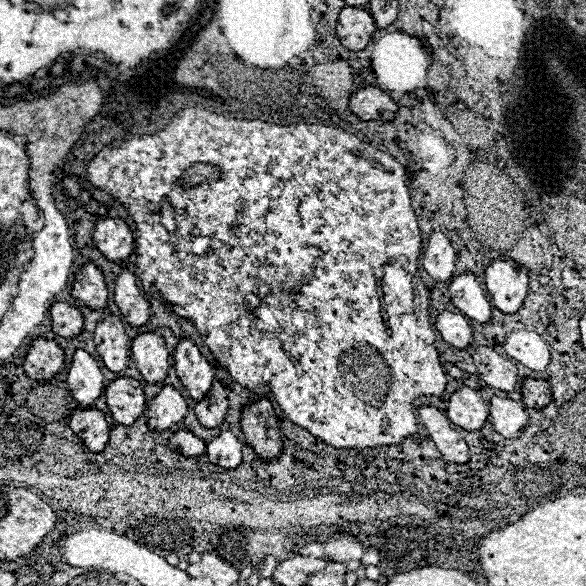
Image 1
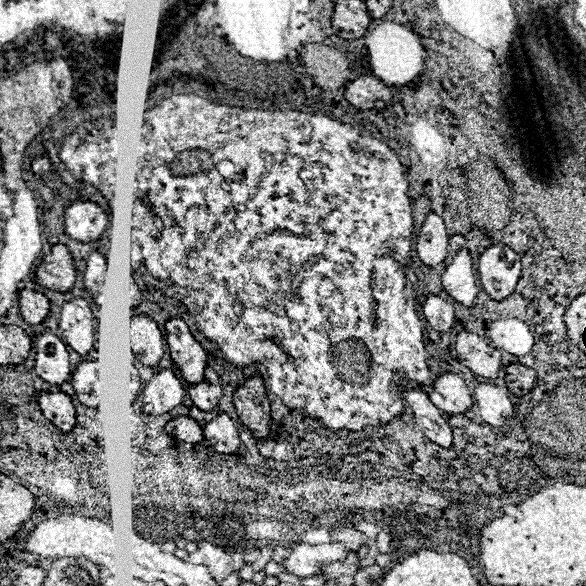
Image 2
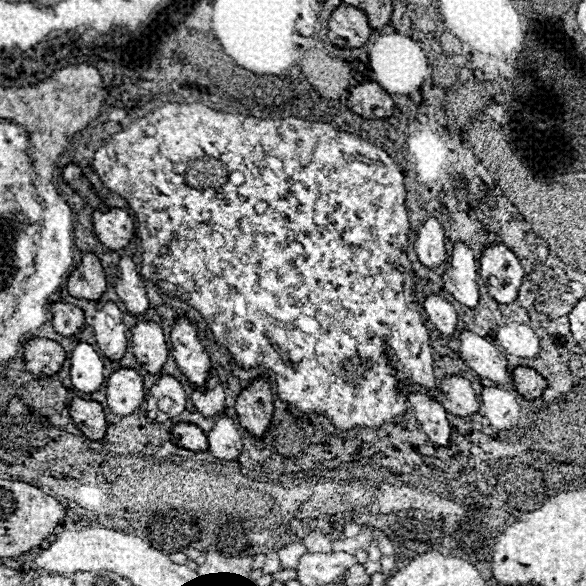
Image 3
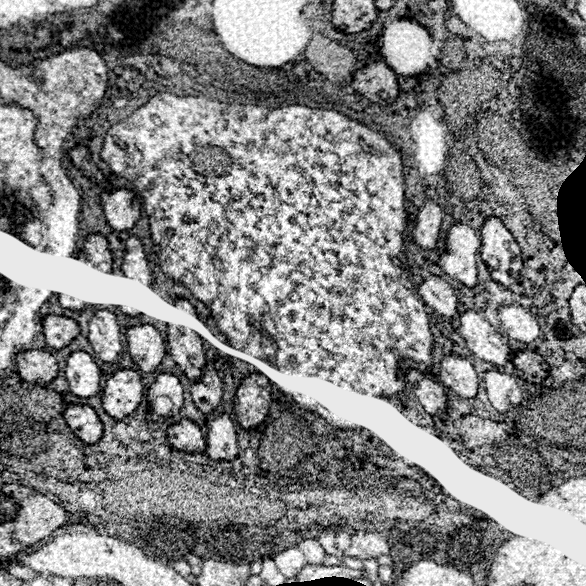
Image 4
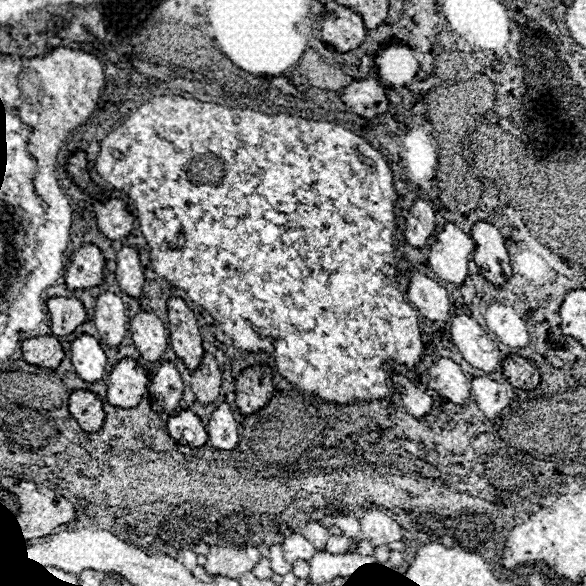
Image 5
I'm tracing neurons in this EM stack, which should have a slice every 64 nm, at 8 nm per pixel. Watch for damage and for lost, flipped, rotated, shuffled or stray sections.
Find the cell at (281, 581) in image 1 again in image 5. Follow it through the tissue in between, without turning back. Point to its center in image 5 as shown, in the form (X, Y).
(324, 568)

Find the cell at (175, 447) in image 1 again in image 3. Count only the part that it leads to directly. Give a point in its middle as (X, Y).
(186, 436)

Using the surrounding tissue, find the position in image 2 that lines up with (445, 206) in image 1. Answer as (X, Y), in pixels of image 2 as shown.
(444, 197)

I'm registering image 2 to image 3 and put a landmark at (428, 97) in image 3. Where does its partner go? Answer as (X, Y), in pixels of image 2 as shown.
(423, 88)

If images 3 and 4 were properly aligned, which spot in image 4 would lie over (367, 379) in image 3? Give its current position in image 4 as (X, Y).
(373, 366)

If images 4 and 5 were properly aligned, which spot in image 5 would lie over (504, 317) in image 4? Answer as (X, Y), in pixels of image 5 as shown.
(499, 327)

